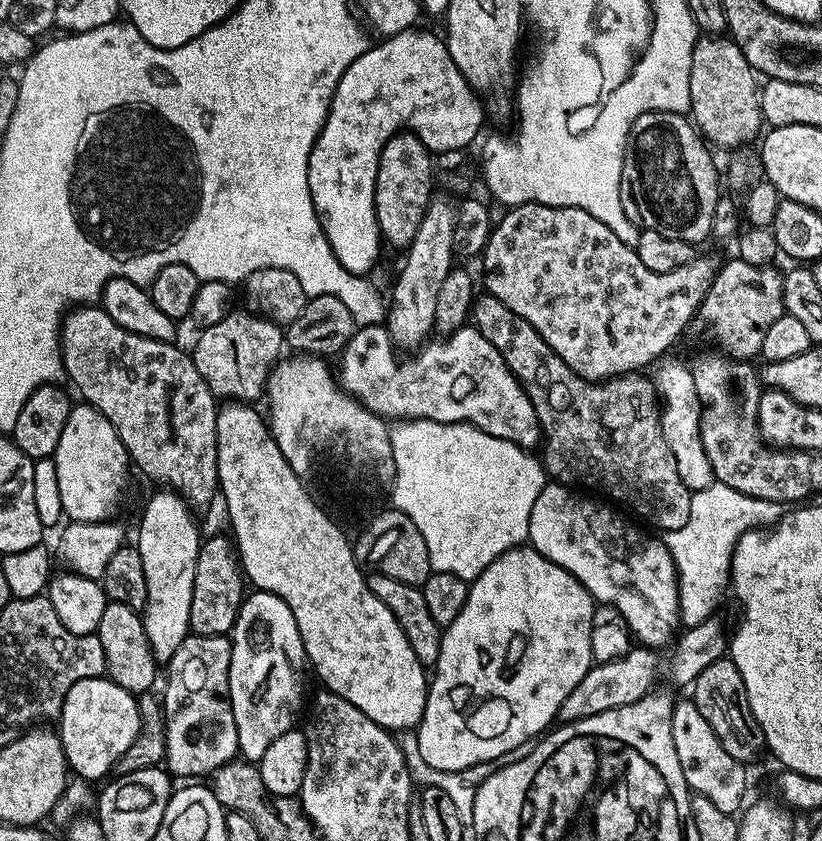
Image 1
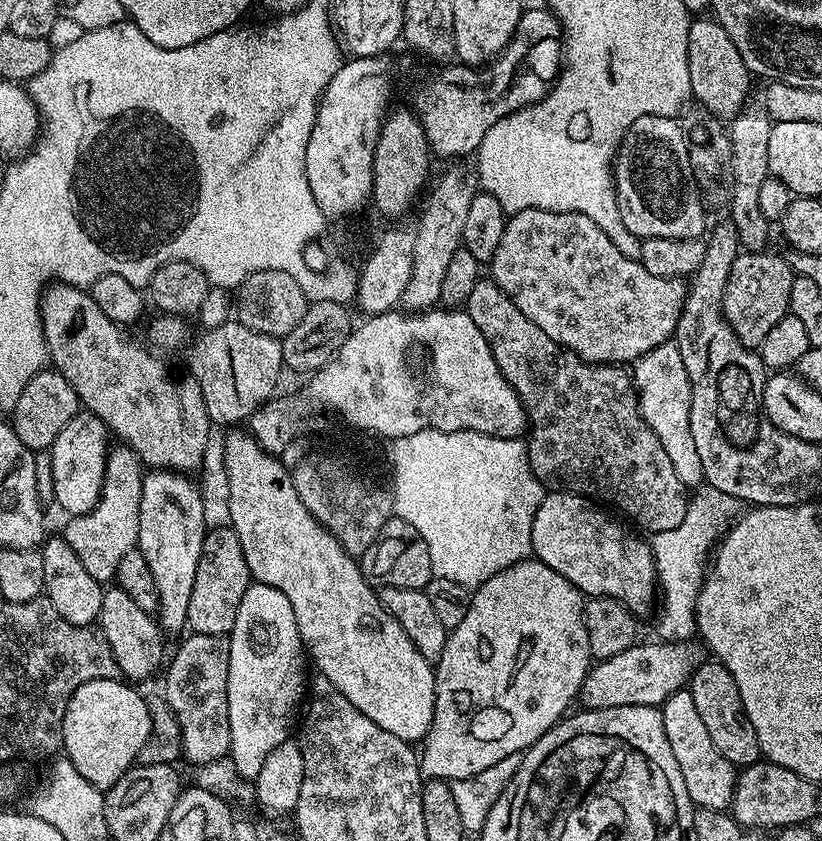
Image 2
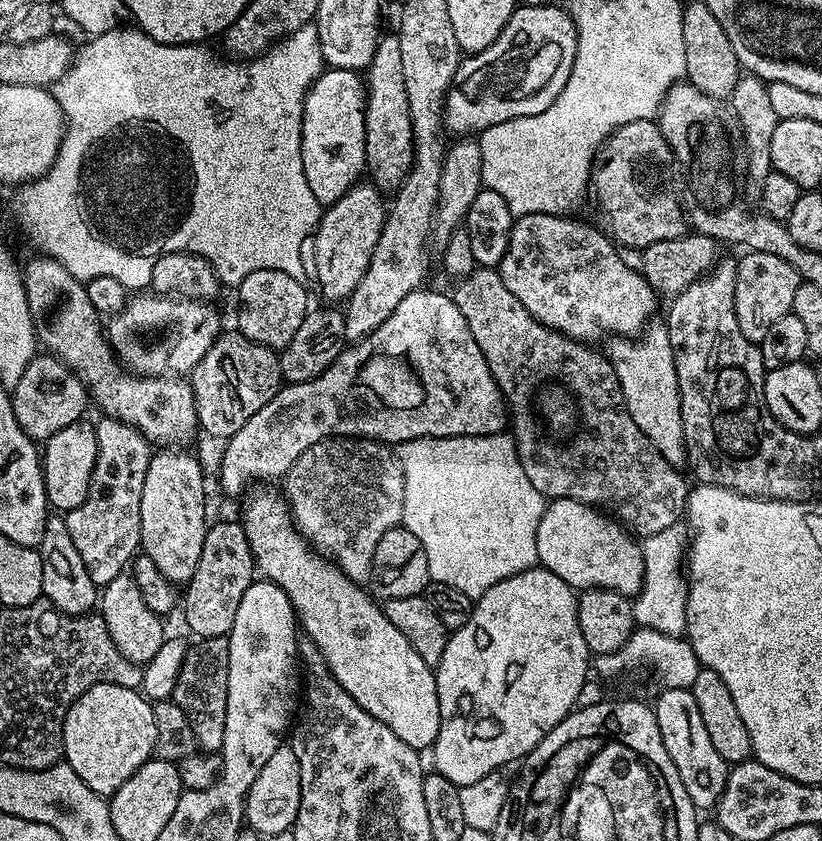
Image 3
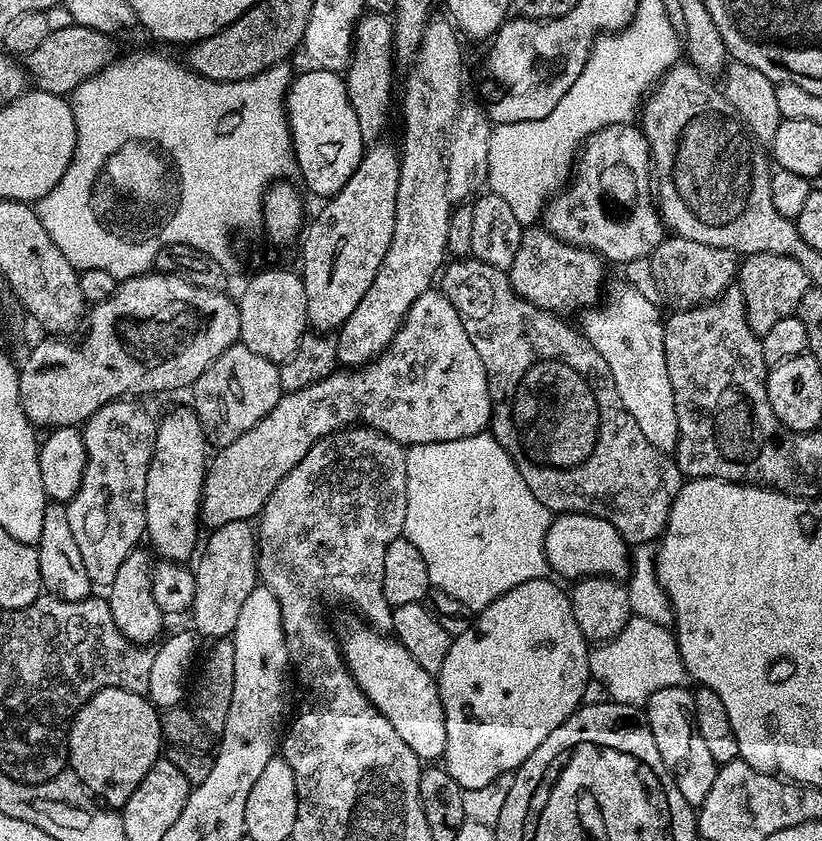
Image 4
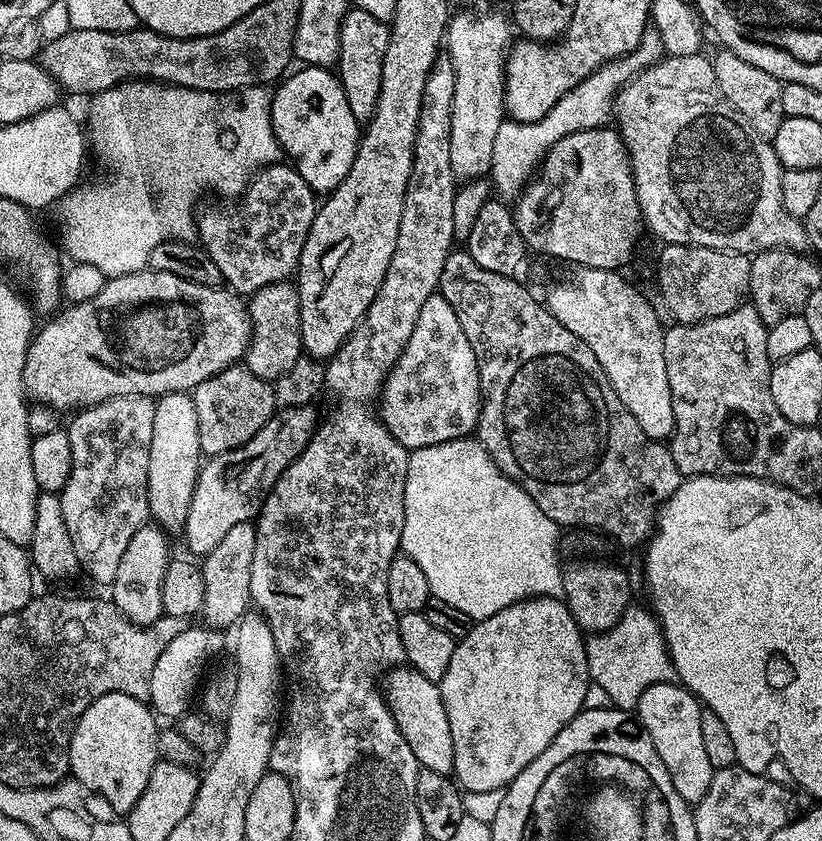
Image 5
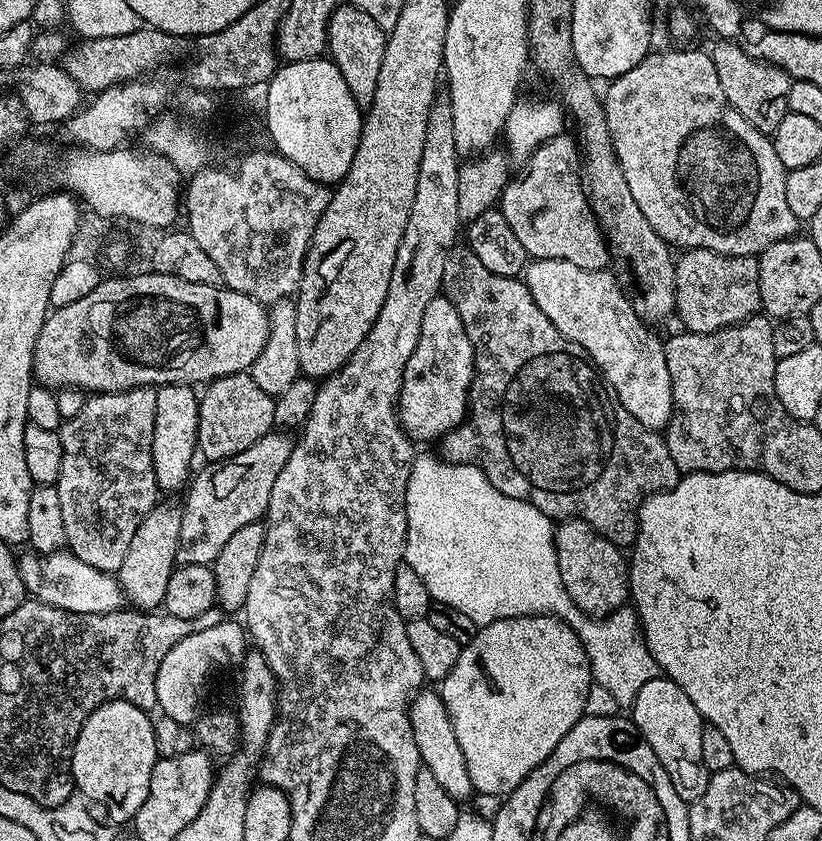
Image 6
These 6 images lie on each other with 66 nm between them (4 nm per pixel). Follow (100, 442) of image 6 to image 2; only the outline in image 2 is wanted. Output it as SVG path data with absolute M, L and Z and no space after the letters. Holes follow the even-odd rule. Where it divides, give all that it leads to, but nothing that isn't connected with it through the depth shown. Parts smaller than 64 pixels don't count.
M120 442L109 447L104 485L98 502L86 514L71 517L67 521L69 524L62 529L64 540L70 542L70 550L78 554L82 566L86 566L91 576L105 581L108 579L108 582L115 581L118 562L122 562L122 558L137 547L138 514L142 506L145 475L145 465L141 464L138 454L134 454L127 444Z

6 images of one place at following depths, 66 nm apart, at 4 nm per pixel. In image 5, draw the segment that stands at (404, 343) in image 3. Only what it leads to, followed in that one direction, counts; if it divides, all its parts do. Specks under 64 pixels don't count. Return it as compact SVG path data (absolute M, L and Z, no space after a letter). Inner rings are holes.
M439 294L426 298L418 314L418 322L414 322L414 334L410 334L410 342L406 342L398 362L392 367L392 373L384 379L384 389L378 401L381 422L386 430L390 430L390 434L394 434L394 438L398 438L400 445L409 450L463 440L475 433L481 399L474 350L470 350L470 342L462 330L462 322L458 322L458 314L454 314L454 306L450 306L450 302L446 302L446 298ZM315 407L285 408L242 446L221 456L211 457L201 467L194 486L194 498L190 498L190 514L182 533L184 544L196 558L203 558L222 542L222 538L234 526L255 521L268 492L276 485L280 475L306 450L310 438L318 427Z

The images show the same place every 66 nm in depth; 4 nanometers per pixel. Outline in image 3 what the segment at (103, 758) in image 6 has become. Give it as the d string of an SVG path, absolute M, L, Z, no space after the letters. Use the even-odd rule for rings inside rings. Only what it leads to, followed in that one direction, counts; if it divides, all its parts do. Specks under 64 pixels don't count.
M95 684L78 697L66 714L63 759L90 790L110 798L138 766L153 759L156 737L152 704L137 689Z

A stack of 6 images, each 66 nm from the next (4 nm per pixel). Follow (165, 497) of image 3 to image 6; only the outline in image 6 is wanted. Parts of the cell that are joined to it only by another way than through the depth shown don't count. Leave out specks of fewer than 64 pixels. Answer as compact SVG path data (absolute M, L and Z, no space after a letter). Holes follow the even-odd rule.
M162 384L156 388L154 410L154 474L156 486L161 493L176 492L189 483L193 475L192 455L197 455L196 435L198 434L198 410L200 397L191 384Z

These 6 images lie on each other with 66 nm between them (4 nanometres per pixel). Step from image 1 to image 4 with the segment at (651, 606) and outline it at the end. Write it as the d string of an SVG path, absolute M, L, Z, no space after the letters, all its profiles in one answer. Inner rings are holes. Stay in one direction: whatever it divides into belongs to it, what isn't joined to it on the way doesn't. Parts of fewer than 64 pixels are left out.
M585 512L559 513L548 527L544 553L549 569L553 573L557 572L557 577L611 576L614 580L624 582L627 581L632 563L630 546L624 541L622 534L618 534L618 530L614 530L614 526L606 522L606 518Z

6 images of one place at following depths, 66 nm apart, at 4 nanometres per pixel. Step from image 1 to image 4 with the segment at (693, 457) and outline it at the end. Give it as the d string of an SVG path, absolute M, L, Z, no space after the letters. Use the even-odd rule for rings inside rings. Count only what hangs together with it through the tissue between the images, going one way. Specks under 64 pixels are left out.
M616 284L609 292L607 289L603 303L583 313L582 331L594 350L606 358L618 398L622 398L630 418L638 422L638 430L646 434L646 442L659 452L672 454L680 437L678 414L674 414L674 390L666 370L662 315L653 300L632 284Z

